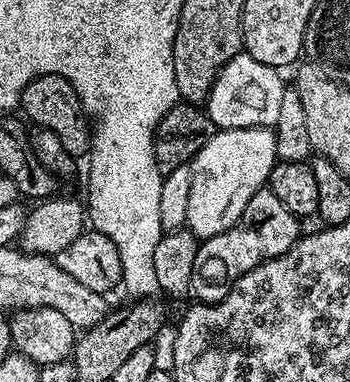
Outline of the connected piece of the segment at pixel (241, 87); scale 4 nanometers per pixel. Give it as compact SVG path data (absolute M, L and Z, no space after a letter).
M244 51L234 56L220 71L220 75L210 88L210 96L204 102L206 114L218 129L243 129L244 127L273 127L280 119L280 99L284 99L287 86L282 82L283 74L277 69L249 57Z

